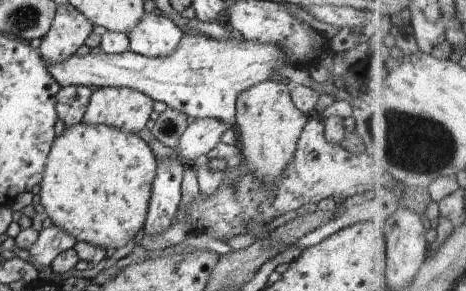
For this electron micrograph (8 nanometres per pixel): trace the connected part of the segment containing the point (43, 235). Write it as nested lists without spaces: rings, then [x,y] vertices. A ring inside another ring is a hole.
[[[47,223],[40,232],[39,238],[29,248],[29,260],[31,265],[37,269],[47,269],[52,265],[53,260],[61,252],[74,249],[77,241],[68,236],[63,230],[56,228],[53,224]]]

